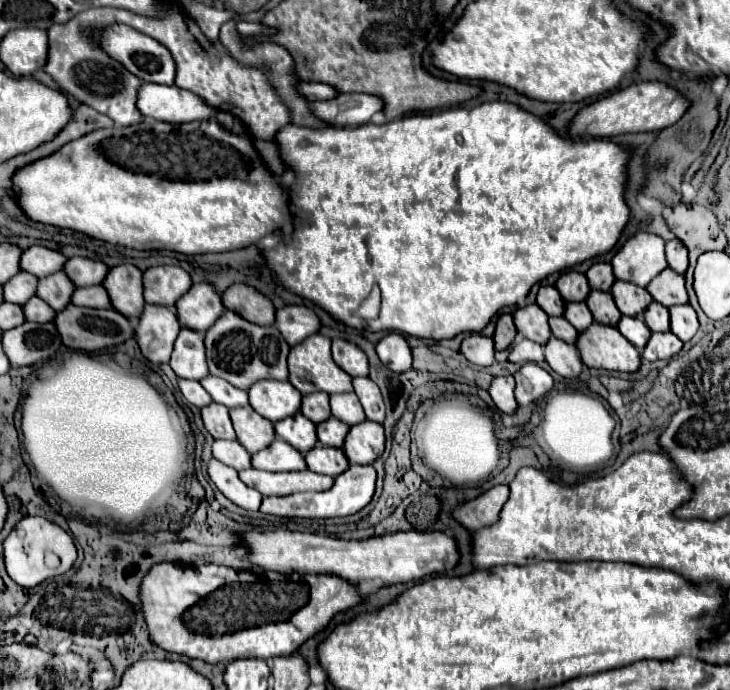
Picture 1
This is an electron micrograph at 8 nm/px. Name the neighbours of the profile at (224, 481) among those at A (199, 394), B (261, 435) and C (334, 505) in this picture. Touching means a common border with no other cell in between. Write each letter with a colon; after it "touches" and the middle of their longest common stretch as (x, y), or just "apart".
A: apart
B: apart
C: touches (260, 504)

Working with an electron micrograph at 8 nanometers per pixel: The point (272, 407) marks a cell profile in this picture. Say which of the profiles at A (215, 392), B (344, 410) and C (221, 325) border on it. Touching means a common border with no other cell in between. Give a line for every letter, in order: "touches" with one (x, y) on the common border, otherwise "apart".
A: touches (247, 397)
B: apart
C: touches (265, 379)

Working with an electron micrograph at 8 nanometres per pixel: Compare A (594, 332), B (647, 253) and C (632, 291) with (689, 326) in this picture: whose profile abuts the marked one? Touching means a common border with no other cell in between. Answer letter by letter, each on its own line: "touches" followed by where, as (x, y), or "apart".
A: apart
B: apart
C: apart

